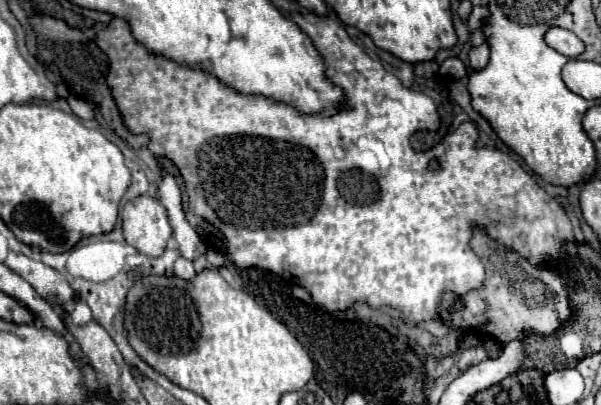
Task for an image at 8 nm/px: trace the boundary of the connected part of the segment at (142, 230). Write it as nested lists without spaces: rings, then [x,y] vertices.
[[[138,196],[122,210],[124,238],[140,254],[160,256],[166,248],[172,228],[166,208],[152,196]]]

